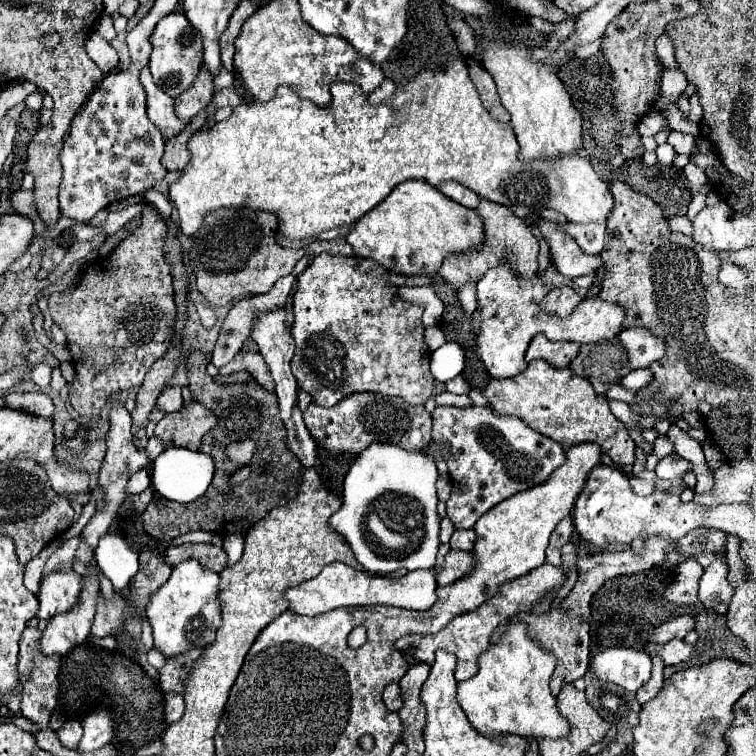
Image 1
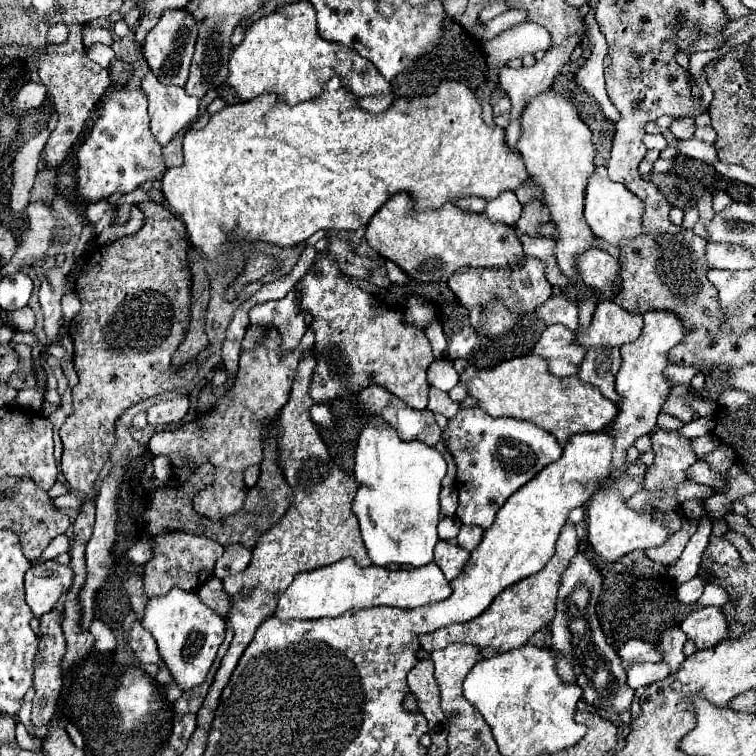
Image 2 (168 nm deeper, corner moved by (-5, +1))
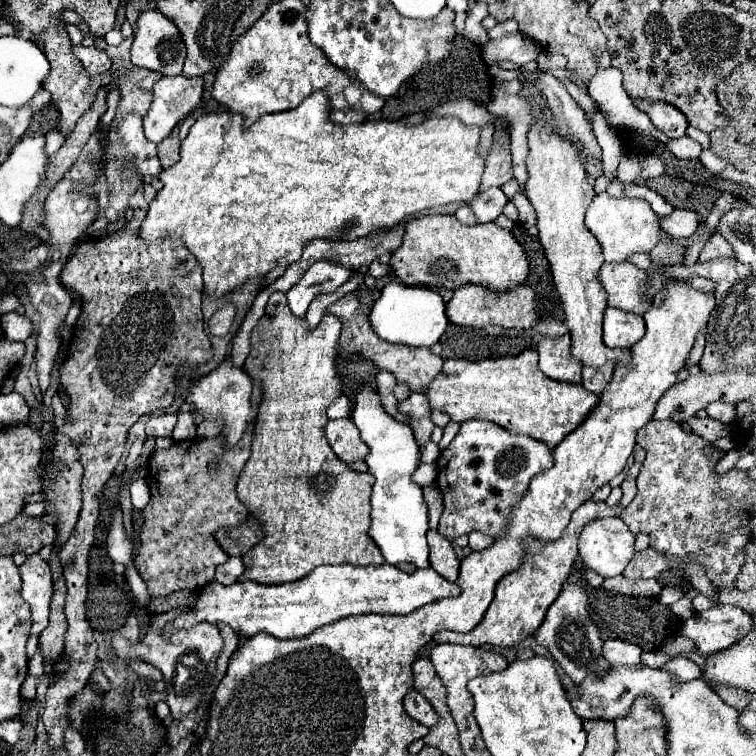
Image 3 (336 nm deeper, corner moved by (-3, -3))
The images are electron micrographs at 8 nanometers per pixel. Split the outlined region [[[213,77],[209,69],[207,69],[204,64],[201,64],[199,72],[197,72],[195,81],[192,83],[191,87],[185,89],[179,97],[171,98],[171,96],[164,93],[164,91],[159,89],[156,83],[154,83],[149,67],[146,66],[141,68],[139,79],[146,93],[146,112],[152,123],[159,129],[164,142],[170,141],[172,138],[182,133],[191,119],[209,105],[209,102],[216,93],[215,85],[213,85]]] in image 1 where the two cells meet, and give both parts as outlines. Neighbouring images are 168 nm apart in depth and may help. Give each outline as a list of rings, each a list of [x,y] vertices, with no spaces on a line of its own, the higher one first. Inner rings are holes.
[[[201,64],[191,87],[185,89],[175,100],[175,114],[187,124],[197,113],[209,105],[215,92],[214,76]]]
[[[148,66],[141,68],[139,79],[146,93],[147,115],[159,129],[164,142],[177,137],[188,124],[175,114],[174,98],[157,87]]]

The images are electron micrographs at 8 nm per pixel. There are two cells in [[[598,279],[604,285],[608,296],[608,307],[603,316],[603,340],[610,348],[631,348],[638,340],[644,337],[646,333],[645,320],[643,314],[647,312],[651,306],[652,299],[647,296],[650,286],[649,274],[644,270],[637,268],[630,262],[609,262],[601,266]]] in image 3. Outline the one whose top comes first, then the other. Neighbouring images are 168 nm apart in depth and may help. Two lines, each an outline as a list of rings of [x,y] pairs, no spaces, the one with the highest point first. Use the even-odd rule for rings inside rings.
[[[609,262],[601,266],[598,279],[604,285],[608,296],[608,307],[618,308],[626,312],[633,312],[643,316],[651,306],[652,299],[647,296],[650,286],[649,274],[644,270],[637,268],[630,262]]]
[[[607,307],[603,316],[603,340],[610,348],[631,348],[646,333],[643,316]]]

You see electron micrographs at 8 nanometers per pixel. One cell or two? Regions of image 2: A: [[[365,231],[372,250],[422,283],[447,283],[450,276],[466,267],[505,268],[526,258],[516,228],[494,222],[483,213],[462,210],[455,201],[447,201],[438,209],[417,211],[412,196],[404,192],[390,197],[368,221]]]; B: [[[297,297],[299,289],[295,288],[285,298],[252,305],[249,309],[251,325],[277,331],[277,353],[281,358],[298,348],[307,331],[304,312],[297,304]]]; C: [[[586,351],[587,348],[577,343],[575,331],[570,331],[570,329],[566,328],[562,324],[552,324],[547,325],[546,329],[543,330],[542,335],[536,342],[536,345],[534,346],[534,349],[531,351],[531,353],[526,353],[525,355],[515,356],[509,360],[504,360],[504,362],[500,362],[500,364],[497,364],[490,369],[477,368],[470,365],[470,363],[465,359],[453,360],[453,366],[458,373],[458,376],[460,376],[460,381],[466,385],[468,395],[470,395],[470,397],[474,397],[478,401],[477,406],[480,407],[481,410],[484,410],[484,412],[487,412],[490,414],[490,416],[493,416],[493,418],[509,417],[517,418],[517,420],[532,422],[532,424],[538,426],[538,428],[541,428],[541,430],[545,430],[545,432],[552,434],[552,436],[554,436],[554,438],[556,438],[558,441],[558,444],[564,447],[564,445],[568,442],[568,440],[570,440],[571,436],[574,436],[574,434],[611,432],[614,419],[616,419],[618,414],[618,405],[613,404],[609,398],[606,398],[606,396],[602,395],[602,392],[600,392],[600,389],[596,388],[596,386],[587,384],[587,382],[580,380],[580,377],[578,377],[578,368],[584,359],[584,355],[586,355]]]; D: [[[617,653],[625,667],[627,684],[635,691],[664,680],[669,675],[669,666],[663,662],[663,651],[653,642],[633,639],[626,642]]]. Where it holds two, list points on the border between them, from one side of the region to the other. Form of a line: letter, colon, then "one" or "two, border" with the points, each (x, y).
A: one
B: one
C: two, border (531, 353), (545, 357), (547, 359), (547, 368), (557, 376), (576, 375)
D: two, border (662, 662), (633, 660), (624, 666)

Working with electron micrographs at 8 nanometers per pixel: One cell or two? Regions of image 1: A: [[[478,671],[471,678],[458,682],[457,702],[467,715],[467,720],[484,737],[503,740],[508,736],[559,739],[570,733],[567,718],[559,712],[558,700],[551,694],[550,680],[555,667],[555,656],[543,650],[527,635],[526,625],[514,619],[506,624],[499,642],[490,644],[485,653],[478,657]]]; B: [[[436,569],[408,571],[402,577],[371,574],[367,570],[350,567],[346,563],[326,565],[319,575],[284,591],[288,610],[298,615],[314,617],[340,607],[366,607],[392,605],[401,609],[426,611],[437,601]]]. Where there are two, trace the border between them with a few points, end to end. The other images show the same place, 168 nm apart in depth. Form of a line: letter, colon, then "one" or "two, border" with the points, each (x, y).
A: one
B: one

